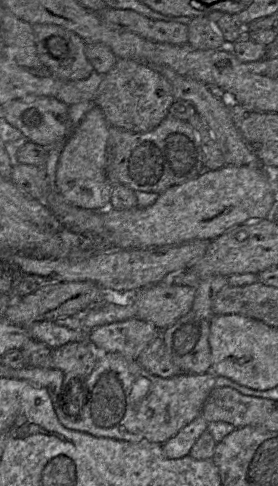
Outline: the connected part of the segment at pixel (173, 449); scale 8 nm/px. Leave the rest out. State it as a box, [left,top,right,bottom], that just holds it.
[162,415,208,459]

